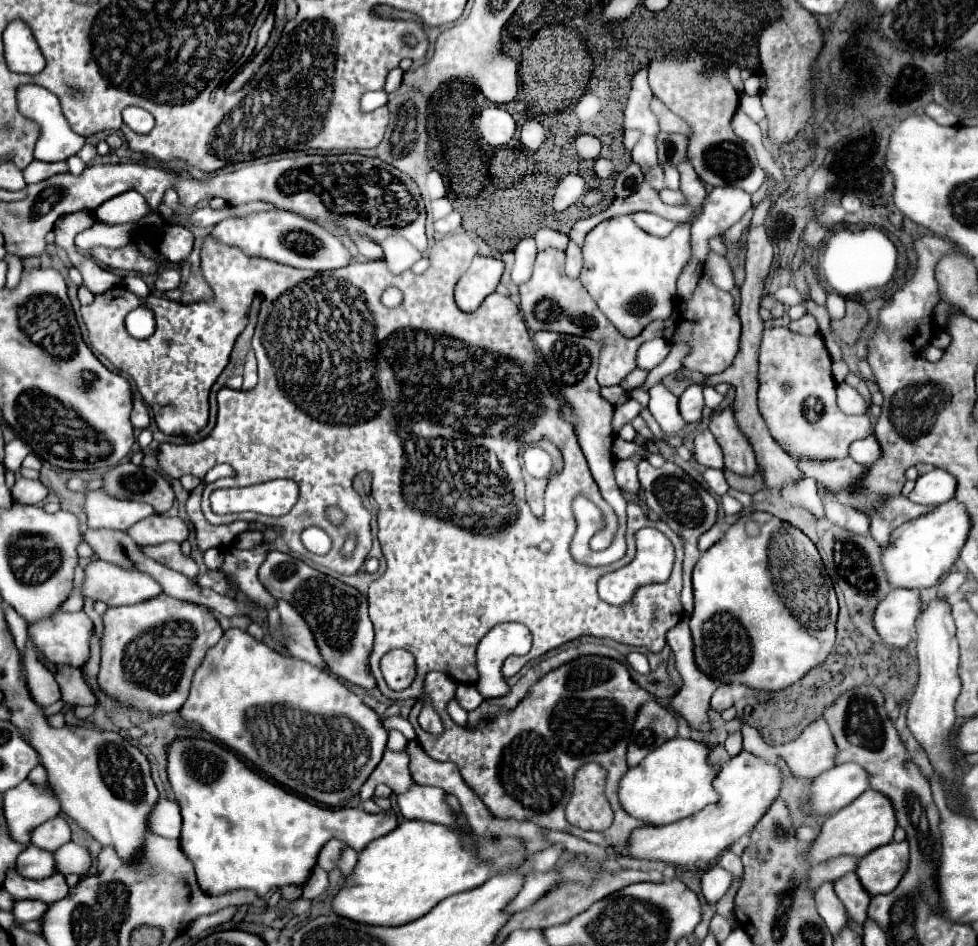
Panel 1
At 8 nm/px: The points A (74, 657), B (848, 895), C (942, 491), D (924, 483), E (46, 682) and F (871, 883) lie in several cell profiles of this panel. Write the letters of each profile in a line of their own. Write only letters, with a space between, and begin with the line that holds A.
A
B
C D
E
F

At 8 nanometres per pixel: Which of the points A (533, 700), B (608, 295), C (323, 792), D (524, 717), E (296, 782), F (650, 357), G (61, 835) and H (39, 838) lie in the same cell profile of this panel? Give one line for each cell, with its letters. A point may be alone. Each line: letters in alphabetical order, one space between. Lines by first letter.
A D
B
C E
F
G H

